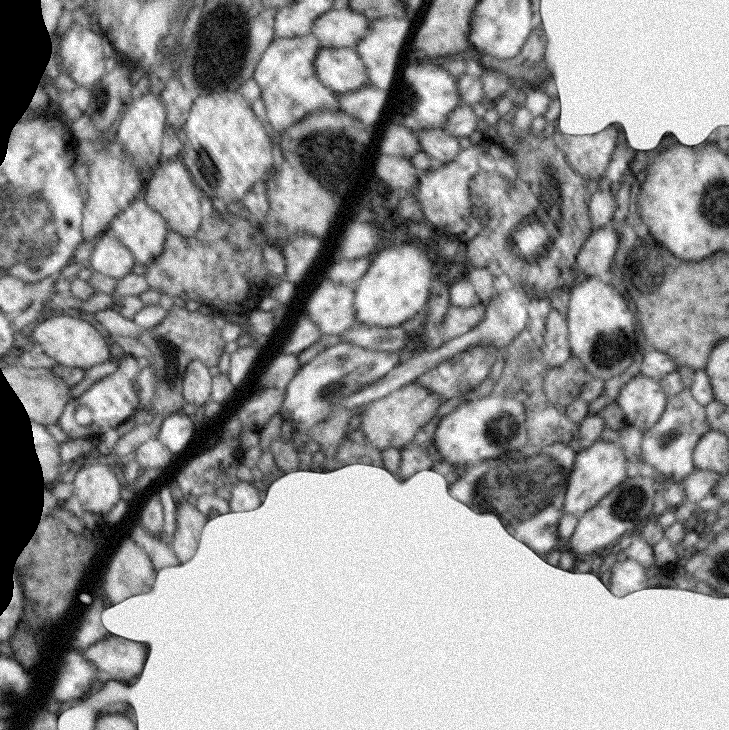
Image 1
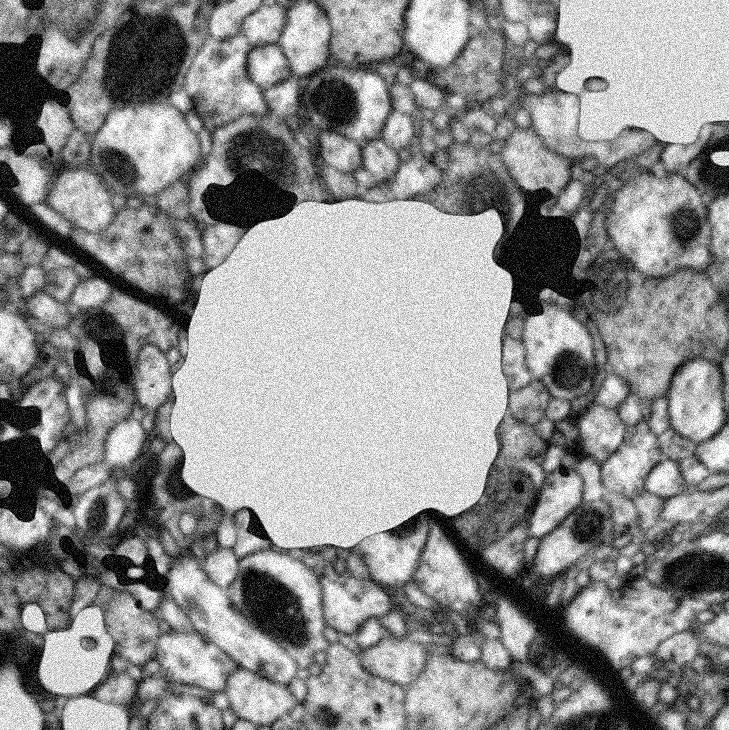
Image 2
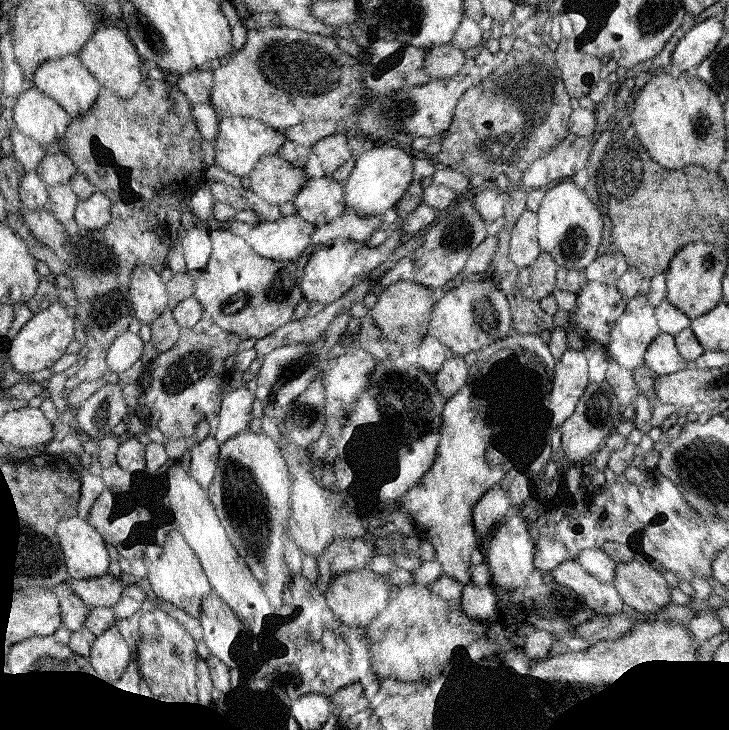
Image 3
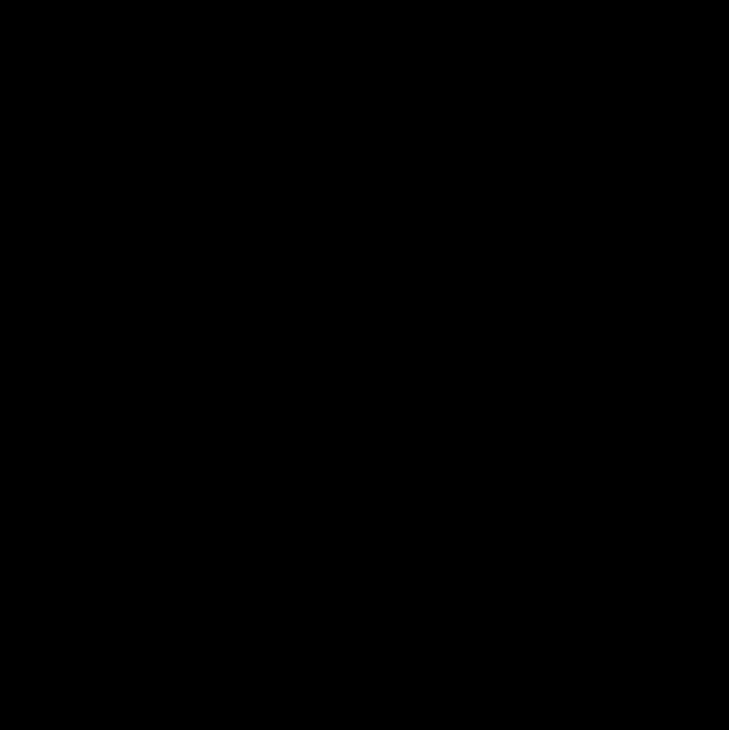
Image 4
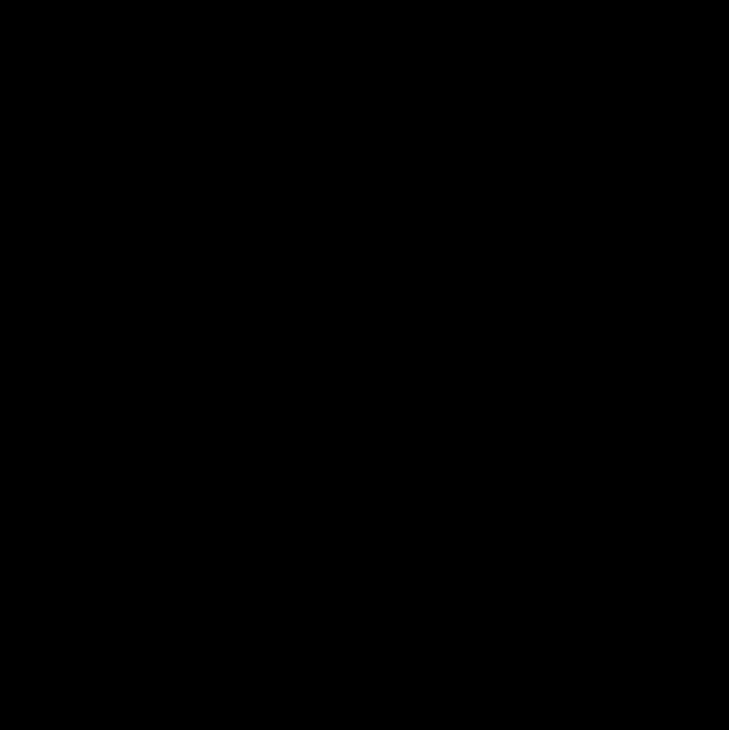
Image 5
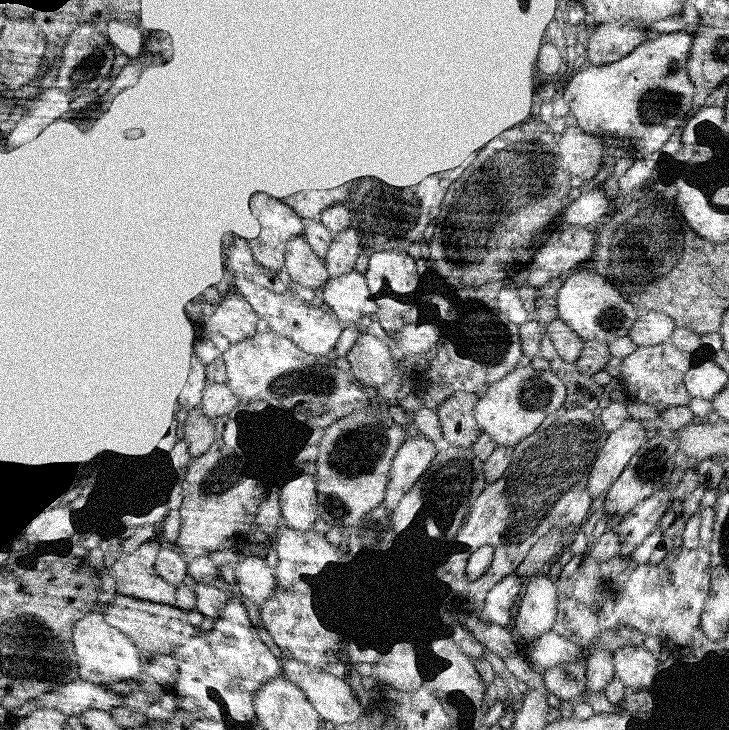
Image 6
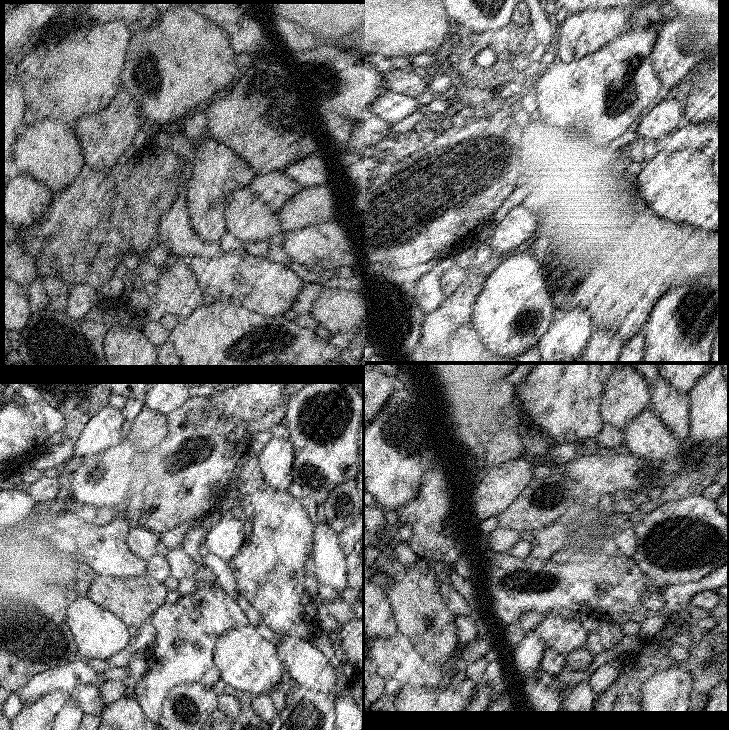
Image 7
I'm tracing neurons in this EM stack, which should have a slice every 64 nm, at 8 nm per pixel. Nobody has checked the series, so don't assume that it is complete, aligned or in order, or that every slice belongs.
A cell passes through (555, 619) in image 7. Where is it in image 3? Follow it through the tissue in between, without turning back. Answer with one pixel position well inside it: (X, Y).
(644, 589)

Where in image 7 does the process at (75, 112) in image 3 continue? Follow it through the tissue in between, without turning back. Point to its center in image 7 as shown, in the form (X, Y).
(50, 151)

